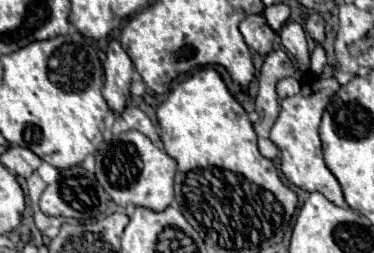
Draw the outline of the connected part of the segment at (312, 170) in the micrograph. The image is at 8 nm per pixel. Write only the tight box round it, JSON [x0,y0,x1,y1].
[271,76,347,208]

